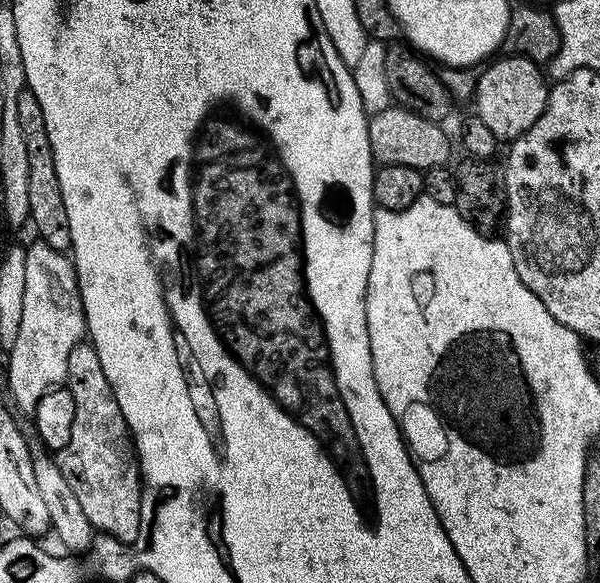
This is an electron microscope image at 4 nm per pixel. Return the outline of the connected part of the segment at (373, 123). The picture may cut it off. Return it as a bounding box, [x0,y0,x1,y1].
[368,105,452,171]

